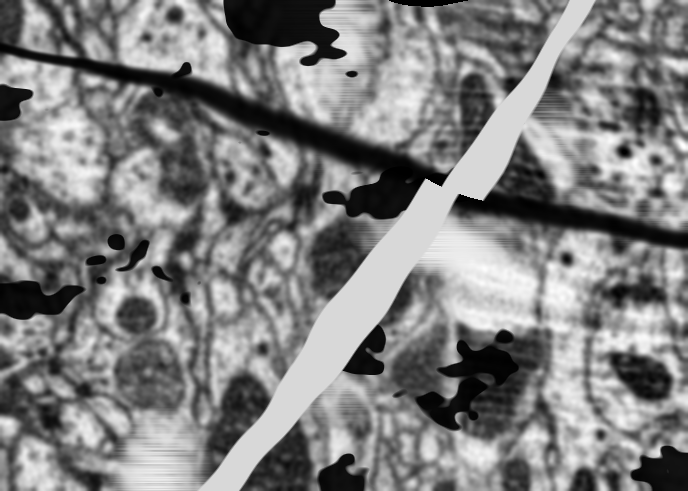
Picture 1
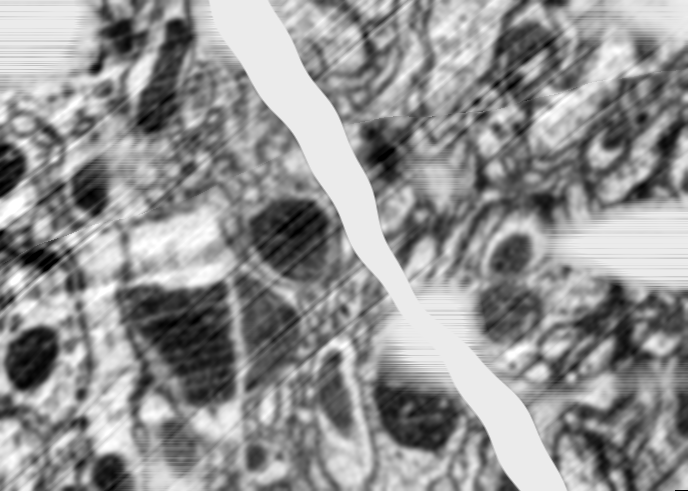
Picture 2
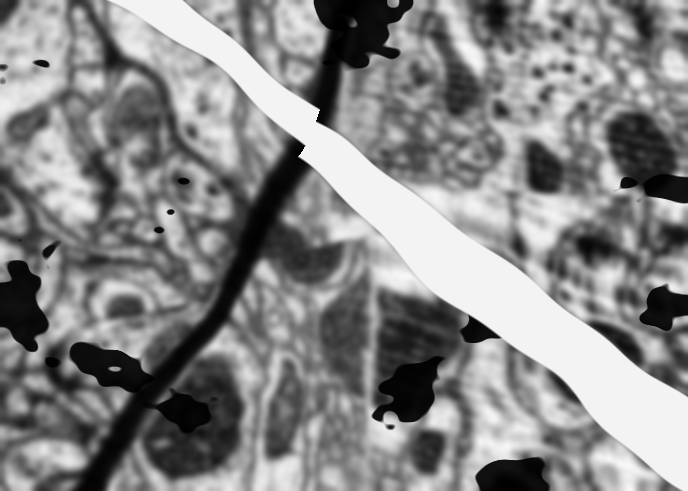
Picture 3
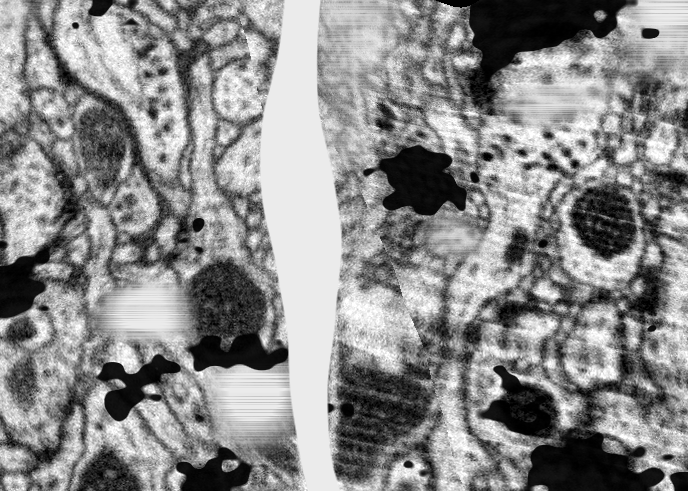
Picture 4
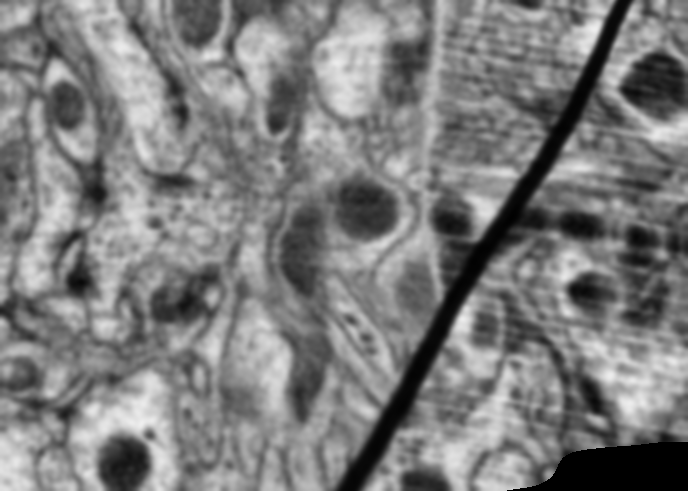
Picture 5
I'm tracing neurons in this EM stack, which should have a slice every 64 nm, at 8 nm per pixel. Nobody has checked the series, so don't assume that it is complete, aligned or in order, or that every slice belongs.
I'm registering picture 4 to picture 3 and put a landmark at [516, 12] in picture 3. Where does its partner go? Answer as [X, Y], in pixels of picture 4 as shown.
[505, 92]

